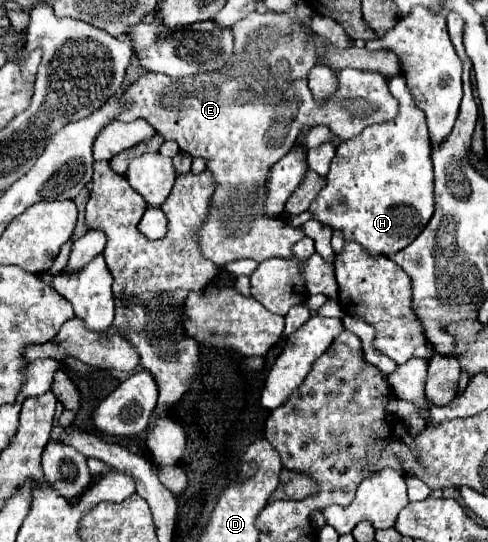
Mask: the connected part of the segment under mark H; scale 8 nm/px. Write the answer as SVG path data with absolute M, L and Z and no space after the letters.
M402 74L392 78L392 82L388 82L388 88L390 94L400 104L396 118L392 122L372 124L364 128L360 136L342 140L336 146L336 156L332 158L330 172L326 176L326 186L320 190L320 194L312 200L308 208L312 220L318 220L330 228L340 230L346 240L358 242L370 254L380 254L380 256L400 252L404 246L414 242L434 214L434 174L430 160L432 144L428 140L424 112L412 100Z

